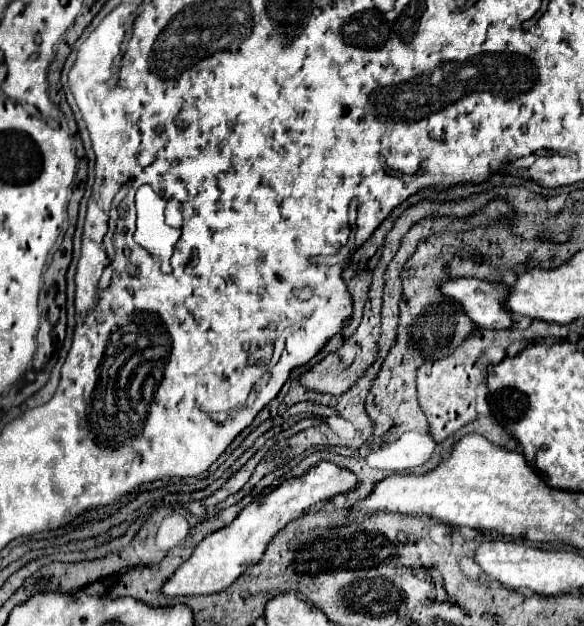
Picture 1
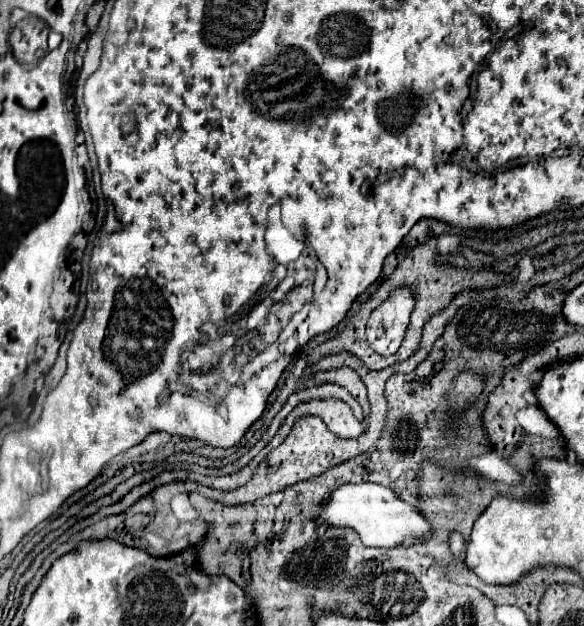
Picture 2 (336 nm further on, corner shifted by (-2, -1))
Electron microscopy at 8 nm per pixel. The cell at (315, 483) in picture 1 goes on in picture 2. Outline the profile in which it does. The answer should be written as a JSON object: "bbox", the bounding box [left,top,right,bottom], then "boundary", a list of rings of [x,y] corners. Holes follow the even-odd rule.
{"bbox":[313,484,431,548],"boundary":[[[343,484],[335,488],[327,502],[317,506],[317,514],[313,516],[315,524],[325,526],[347,526],[353,528],[363,544],[393,548],[401,544],[415,544],[421,538],[431,536],[429,522],[421,516],[419,508],[403,502],[391,488],[379,484]]]}

